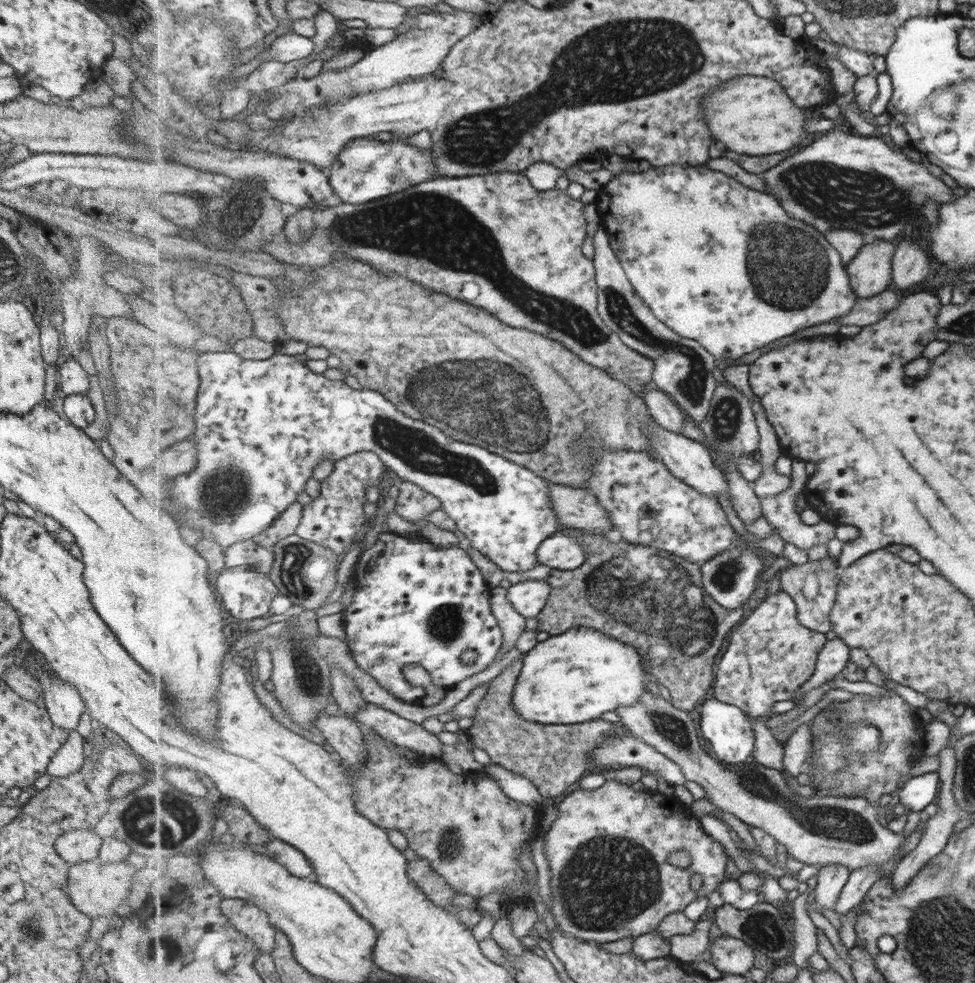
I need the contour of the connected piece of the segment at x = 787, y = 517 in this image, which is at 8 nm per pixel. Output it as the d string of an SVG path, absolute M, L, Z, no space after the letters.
M793 459L793 474L791 474L791 486L777 494L777 496L768 496L767 498L759 498L762 504L762 516L767 520L772 529L778 530L782 539L789 544L795 544L803 550L811 552L816 544L826 544L828 540L834 537L836 526L827 521L820 520L815 525L805 525L801 520L801 514L797 510L797 501L800 493L804 492L808 476L804 470L805 462L802 459Z

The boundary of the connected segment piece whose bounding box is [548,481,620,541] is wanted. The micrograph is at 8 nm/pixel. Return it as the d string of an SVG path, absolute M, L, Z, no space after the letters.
M548 482L552 507L557 513L562 528L578 528L589 533L605 535L619 540L615 526L610 521L608 510L599 503L597 495L583 486L567 486Z

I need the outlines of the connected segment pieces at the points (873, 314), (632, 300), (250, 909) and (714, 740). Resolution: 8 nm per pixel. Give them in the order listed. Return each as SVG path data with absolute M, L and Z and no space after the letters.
M887 289L884 293L871 298L857 298L853 308L847 314L835 318L834 321L831 321L831 324L834 322L837 327L857 326L860 328L875 324L875 322L885 318L885 314L889 310L895 310L895 306L899 304L899 299L897 294L893 294Z
M599 225L593 237L594 265L599 284L598 311L607 327L620 334L625 345L655 361L653 382L666 392L695 422L705 422L709 416L715 389L718 387L716 365L719 363L698 341L677 334L659 321L651 307L637 294L627 273L610 244L609 232Z
M224 899L222 911L229 914L231 924L245 936L252 938L261 954L273 952L276 945L276 928L270 923L266 910L242 899Z
M713 696L701 705L697 718L701 736L711 746L711 752L728 769L739 770L740 767L752 762L755 730L753 730L752 718L741 707L735 706L733 703L721 702L721 699Z

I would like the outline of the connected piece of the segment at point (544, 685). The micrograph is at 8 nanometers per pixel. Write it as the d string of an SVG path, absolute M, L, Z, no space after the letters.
M583 625L573 627L567 632L560 634L559 636L549 636L544 641L539 641L536 645L525 655L523 655L524 665L522 668L521 676L519 676L515 692L513 695L514 707L519 711L521 716L524 716L528 721L538 722L541 724L581 724L582 722L591 722L601 718L605 712L616 711L620 706L635 706L641 697L647 691L648 679L654 678L647 672L647 665L642 658L642 654L638 651L637 647L630 645L629 643L621 642L619 639L613 638L611 635L605 634L600 630L584 627Z

